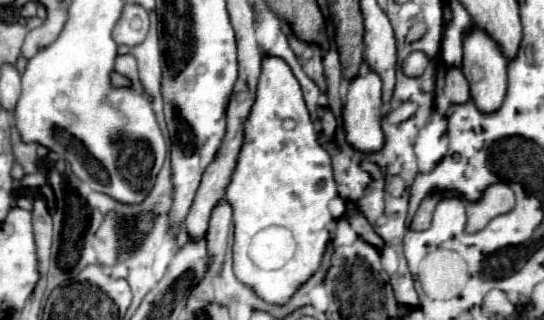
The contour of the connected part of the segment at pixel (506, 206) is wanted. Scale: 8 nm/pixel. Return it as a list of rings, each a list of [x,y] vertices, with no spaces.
[[[494,183],[484,189],[478,201],[468,201],[468,233],[484,229],[494,217],[514,209],[514,191],[506,183]]]

